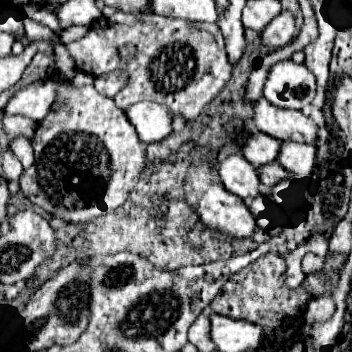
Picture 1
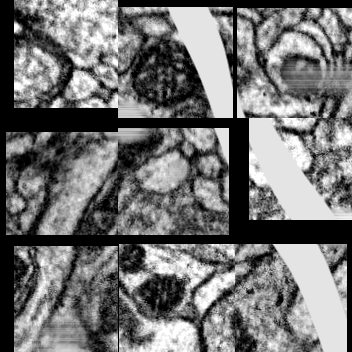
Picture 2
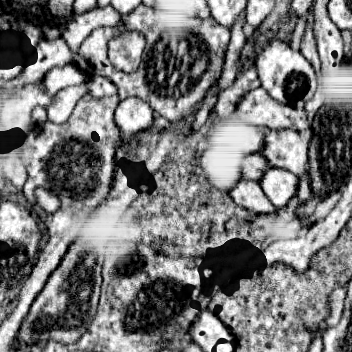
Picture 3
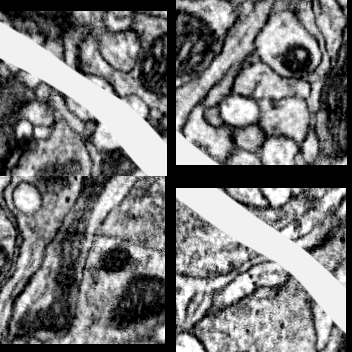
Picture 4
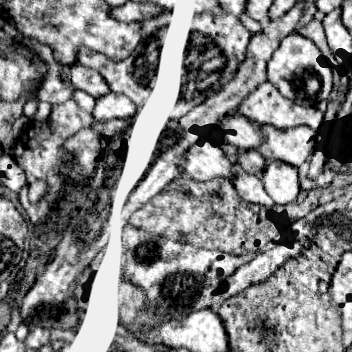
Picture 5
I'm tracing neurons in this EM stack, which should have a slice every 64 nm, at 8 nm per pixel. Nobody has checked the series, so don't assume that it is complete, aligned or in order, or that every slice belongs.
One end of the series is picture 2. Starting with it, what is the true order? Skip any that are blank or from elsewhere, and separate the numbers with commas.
2, 5, 4, 3, 1

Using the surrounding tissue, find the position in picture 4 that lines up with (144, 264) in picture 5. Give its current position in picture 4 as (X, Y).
(116, 263)

